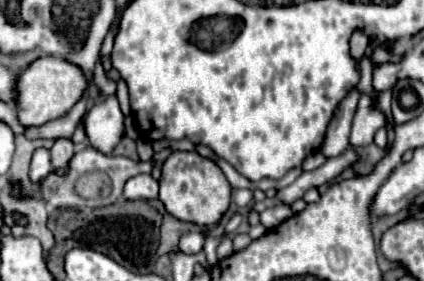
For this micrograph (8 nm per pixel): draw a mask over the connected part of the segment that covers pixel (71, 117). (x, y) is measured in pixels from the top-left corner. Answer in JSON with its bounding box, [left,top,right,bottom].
[25,96,87,138]

